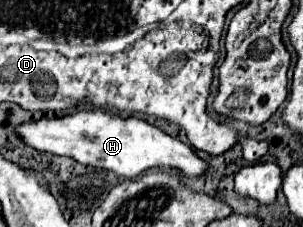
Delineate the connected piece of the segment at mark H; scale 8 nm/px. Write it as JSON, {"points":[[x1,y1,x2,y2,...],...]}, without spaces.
{"points":[[102,109,80,111,60,119,40,119,40,121,24,123,22,127,18,127,18,135,26,145,38,151,66,155,82,165,114,171,122,179,134,179,144,171,158,167,178,169,186,179,202,177,208,171,208,163,200,159,188,143,182,143,180,139,164,133,162,129,142,119,136,117,122,119]]}

